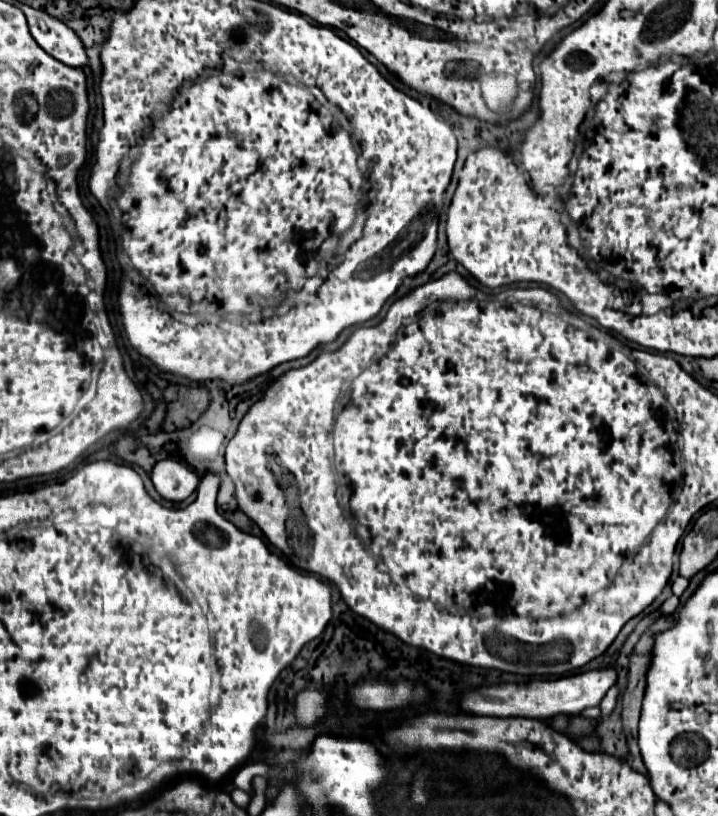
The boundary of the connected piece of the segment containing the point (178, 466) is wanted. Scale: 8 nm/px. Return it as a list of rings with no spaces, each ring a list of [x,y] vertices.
[[[172,459],[156,463],[152,471],[152,481],[156,491],[170,501],[184,501],[198,487],[198,477],[188,467]]]

